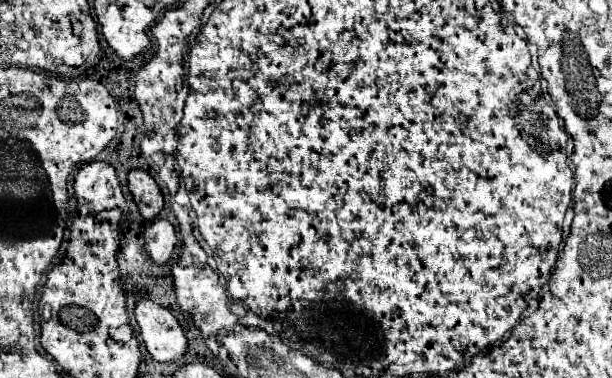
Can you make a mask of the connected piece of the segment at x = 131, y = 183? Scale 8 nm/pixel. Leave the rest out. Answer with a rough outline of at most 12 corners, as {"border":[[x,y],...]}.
{"border":[[146,171],[128,173],[128,189],[144,219],[164,207],[160,187]]}

